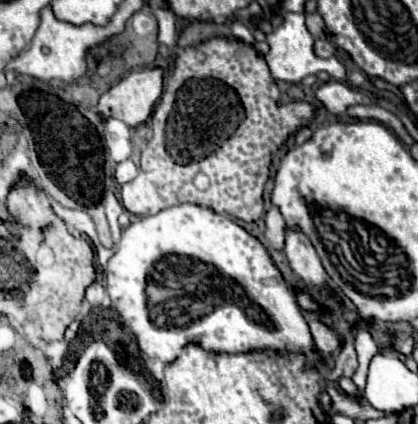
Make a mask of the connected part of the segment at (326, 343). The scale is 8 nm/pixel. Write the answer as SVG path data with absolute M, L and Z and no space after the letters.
M308 320L310 322L310 330L312 330L312 336L314 336L314 344L320 352L324 354L332 354L334 350L340 348L340 338L334 330L330 330L328 326L320 324L318 320Z

